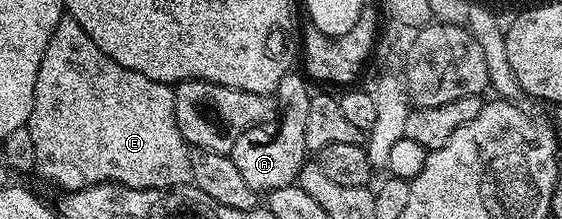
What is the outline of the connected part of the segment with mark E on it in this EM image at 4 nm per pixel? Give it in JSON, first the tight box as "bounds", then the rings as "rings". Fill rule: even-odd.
{"bounds":[28,18,191,192],"rings":[[[63,18],[61,22],[56,26],[56,30],[52,34],[52,38],[48,42],[48,50],[44,50],[44,62],[40,62],[40,74],[36,74],[36,94],[34,95],[34,101],[32,102],[32,114],[30,115],[30,123],[28,125],[31,136],[33,149],[35,151],[35,164],[33,171],[39,173],[50,184],[55,184],[58,190],[65,190],[68,192],[74,192],[77,188],[87,188],[93,184],[123,184],[129,188],[180,188],[191,183],[190,178],[190,149],[191,145],[187,144],[186,139],[180,134],[180,126],[176,126],[176,110],[174,109],[174,89],[171,85],[161,84],[156,82],[152,78],[144,78],[144,74],[140,74],[136,70],[128,70],[128,66],[120,66],[120,62],[116,62],[112,58],[108,58],[108,54],[104,54],[104,50],[100,50],[96,46],[96,42],[92,42],[92,38],[88,38],[86,31],[80,27],[75,20],[69,18]]]}

